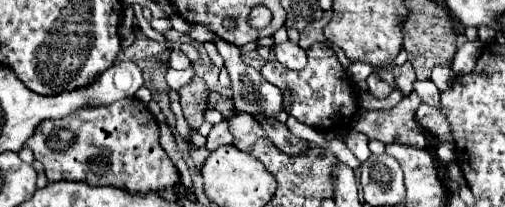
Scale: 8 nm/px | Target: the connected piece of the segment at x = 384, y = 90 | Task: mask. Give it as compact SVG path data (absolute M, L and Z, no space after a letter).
M375 72L369 74L367 84L369 84L369 92L371 92L375 98L387 98L387 96L391 94L391 90L393 90L393 88L391 88L385 80L381 80Z

